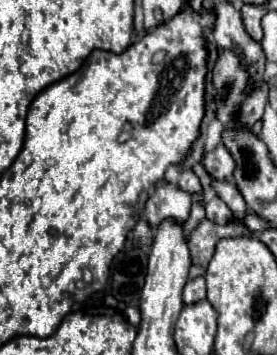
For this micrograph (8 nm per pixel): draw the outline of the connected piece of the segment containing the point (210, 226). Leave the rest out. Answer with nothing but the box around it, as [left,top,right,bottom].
[188,219,252,267]

